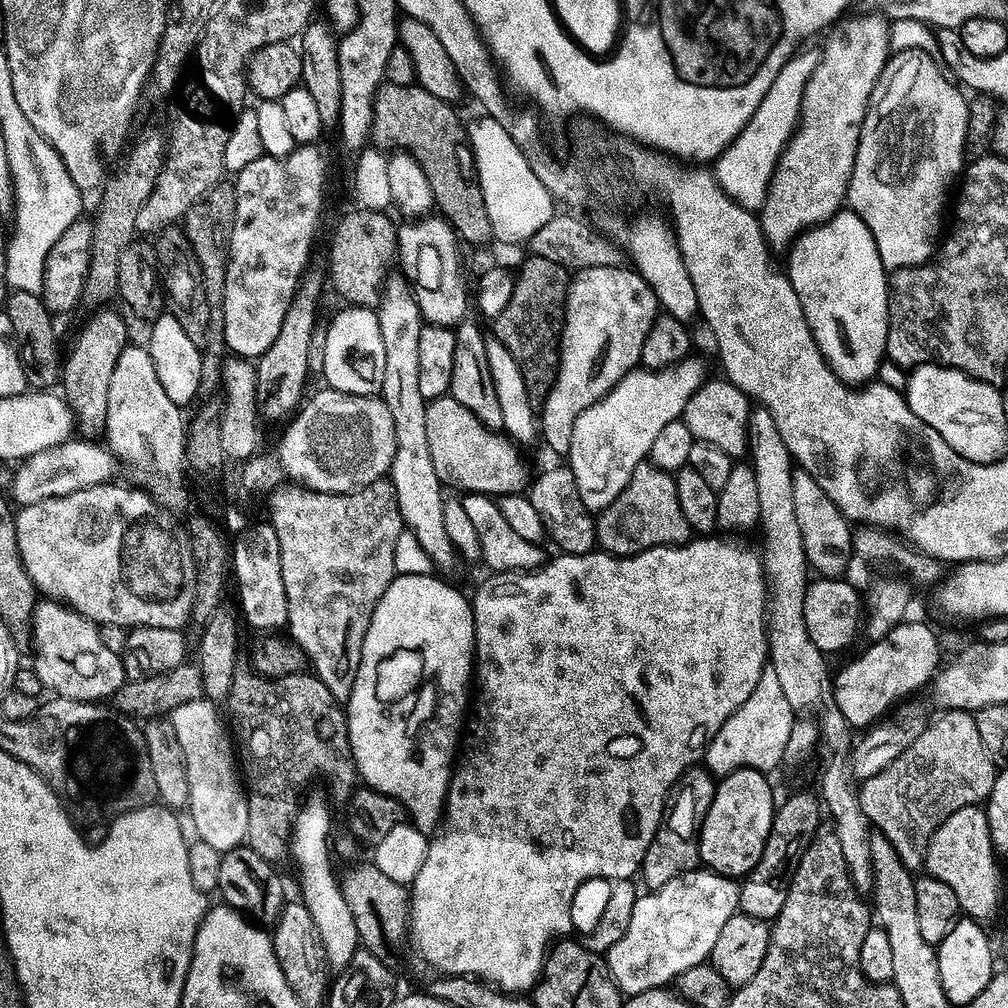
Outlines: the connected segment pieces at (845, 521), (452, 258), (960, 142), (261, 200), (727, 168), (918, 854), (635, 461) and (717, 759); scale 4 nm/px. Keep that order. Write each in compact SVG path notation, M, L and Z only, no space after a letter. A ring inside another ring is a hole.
M796 470L793 476L794 507L797 511L798 524L802 530L802 540L805 542L805 554L808 563L816 568L821 577L840 578L845 575L848 563L852 564L854 528L847 516L840 513L840 508L818 486L818 482L809 472Z
M425 218L404 227L408 228L401 227L398 232L398 248L402 256L412 264L418 263L420 256L425 256L429 270L436 275L432 292L420 292L418 296L423 323L433 328L459 328L469 316L468 292L464 289L464 276L460 273L460 252L456 249L456 233L443 218Z
M904 52L889 59L868 103L858 142L858 158L848 187L847 207L870 226L874 242L878 242L878 254L882 254L882 262L889 273L917 268L932 259L938 248L940 219L948 204L948 191L952 183L954 188L966 168L964 152L968 148L969 101L964 100L965 93L955 83L952 85L944 77L945 69L933 56L928 52Z
M300 146L286 160L276 160L273 156L264 155L261 160L246 166L246 170L238 173L234 180L236 189L236 221L232 231L232 245L228 251L228 273L226 274L226 294L224 295L224 343L227 351L242 360L259 361L260 357L278 342L278 334L282 334L282 322L286 322L286 314L290 314L290 306L300 289L300 282L309 271L308 263L312 260L312 251L316 248L316 235L320 232L320 223L324 220L324 203L328 200L328 160L316 149L316 146Z
M792 59L784 67L782 74L778 74L774 86L770 86L754 118L750 118L750 122L744 127L739 138L721 154L720 159L714 164L714 175L725 194L753 214L759 213L764 207L768 197L768 187L772 185L776 167L780 164L782 154L788 149L792 133L799 125L804 91L817 66L815 59L800 59Z
M944 710L896 762L858 788L870 824L894 846L909 870L925 865L932 835L958 810L983 805L994 790L998 765L990 758L970 712Z
M696 359L683 360L663 372L631 372L610 395L580 415L574 426L568 464L590 512L603 512L621 496L638 466L649 459L662 430L683 417L687 404L710 376L703 362Z
M773 672L762 675L759 684L750 698L728 720L705 749L704 764L717 778L723 778L738 769L758 769L772 774L784 763L787 743L796 721L796 711L790 694L786 693Z

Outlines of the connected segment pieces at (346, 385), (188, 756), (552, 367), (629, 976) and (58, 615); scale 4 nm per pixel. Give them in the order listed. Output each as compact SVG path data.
M370 308L343 309L328 328L328 341L324 344L324 376L327 387L336 392L350 394L351 396L375 396L379 397L386 381L386 349L382 340L382 328L379 325L377 313Z
M207 698L190 702L186 706L178 706L170 713L170 723L174 734L178 734L178 742L182 746L184 761L188 767L190 813L192 812L192 824L196 827L195 835L202 842L206 842L206 846L214 846L214 850L226 853L235 848L245 847L250 830L250 806L248 793L238 771L238 756L234 751L233 738L225 721L220 721L220 712L216 708L219 707Z
M529 255L515 277L513 298L494 320L494 336L513 355L522 372L530 402L543 405L560 373L560 338L564 334L564 306L568 303L570 272L562 265Z
M697 870L674 878L670 886L649 891L649 896L641 895L634 906L626 934L606 953L612 979L625 997L646 994L655 988L668 988L671 980L672 983L679 981L686 970L694 970L694 966L709 963L714 946L718 946L718 937L722 935L722 930L726 930L726 922L730 922L730 918L740 912L740 889L741 885L731 876Z
M40 602L36 606L36 617L32 619L32 639L36 648L34 670L49 693L65 700L104 702L115 697L119 688L126 683L121 653L115 652L101 636L101 629L92 621L80 616L71 608L55 602Z

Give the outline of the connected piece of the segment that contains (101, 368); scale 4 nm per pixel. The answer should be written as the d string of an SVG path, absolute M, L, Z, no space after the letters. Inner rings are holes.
M100 310L80 332L72 353L67 353L66 365L62 370L62 396L67 400L75 416L79 431L87 439L95 439L107 426L107 410L110 403L110 384L113 381L115 367L124 349L130 344L128 324L116 312Z

